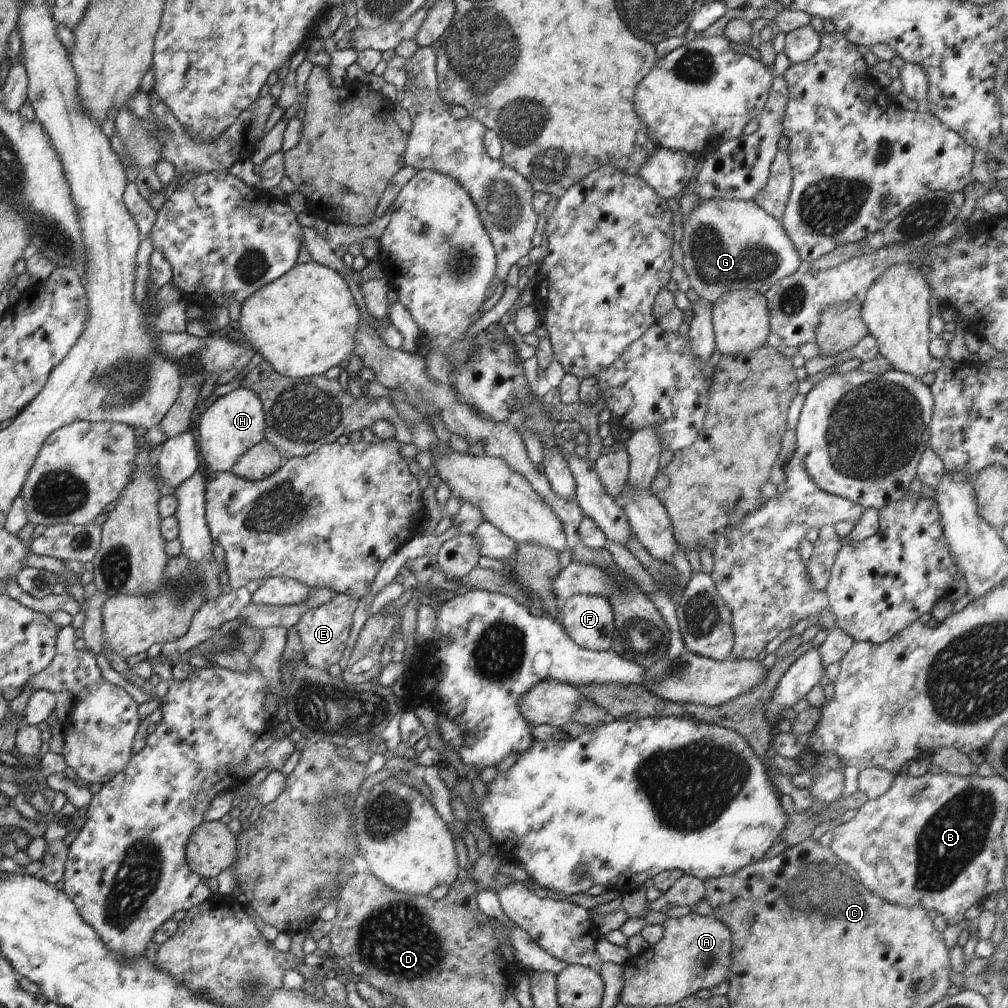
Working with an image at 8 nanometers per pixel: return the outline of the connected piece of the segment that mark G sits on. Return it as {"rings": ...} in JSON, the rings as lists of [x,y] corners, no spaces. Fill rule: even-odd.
{"rings":[[[753,200],[700,201],[682,223],[681,263],[690,280],[693,297],[714,303],[727,292],[758,291],[764,284],[772,286],[804,267],[783,223]]]}

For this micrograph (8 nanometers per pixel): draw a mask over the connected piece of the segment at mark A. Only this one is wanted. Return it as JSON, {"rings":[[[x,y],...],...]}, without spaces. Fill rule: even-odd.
{"rings":[[[688,913],[681,918],[668,917],[662,924],[663,937],[645,952],[629,958],[622,966],[624,986],[619,1002],[627,1007],[668,1006],[690,995],[695,995],[702,988],[711,989],[722,981],[728,980],[731,967],[731,932],[729,928],[712,915]]]}

